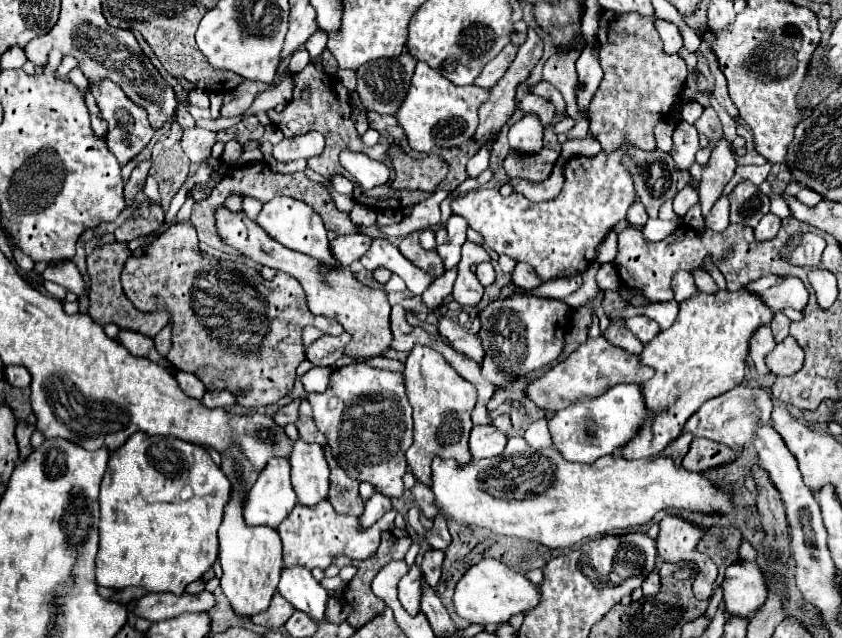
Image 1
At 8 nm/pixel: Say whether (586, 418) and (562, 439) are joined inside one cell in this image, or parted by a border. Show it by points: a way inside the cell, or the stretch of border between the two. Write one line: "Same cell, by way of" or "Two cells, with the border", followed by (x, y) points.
Same cell, by way of (573, 426)

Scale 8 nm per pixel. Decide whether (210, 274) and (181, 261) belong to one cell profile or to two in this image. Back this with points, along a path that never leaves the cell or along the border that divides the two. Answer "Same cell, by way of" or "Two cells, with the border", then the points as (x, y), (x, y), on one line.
Same cell, by way of (213, 269), (201, 263)

